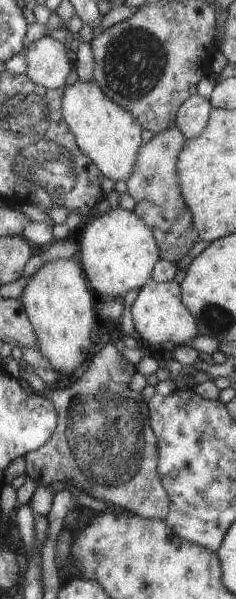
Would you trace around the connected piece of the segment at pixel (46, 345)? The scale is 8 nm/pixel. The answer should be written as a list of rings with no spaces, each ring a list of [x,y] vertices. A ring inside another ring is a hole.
[[[72,257],[42,263],[18,298],[37,336],[37,350],[41,356],[48,360],[58,376],[62,372],[72,373],[84,358],[94,324],[94,298],[88,290],[80,264]]]

